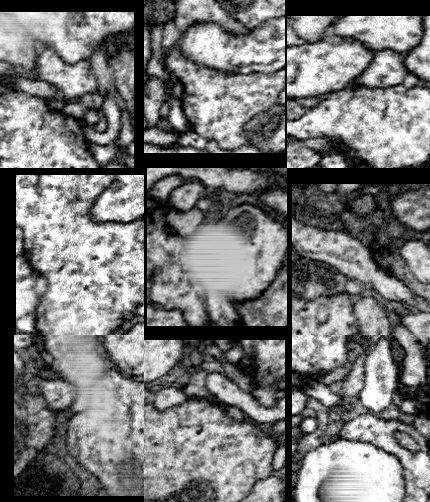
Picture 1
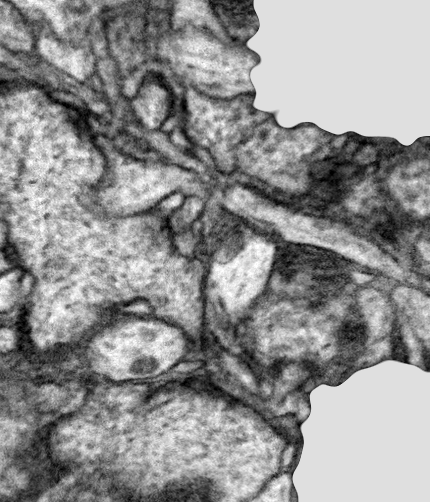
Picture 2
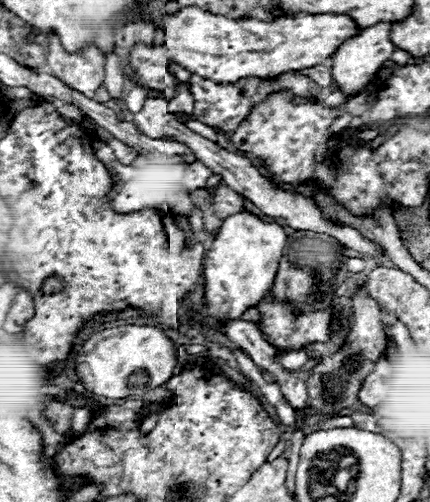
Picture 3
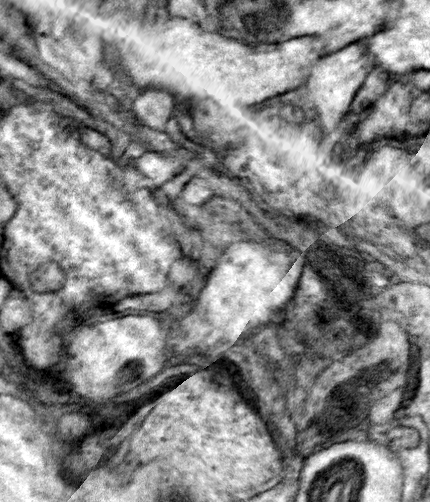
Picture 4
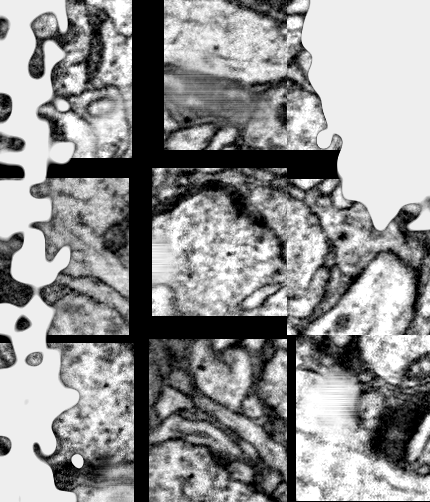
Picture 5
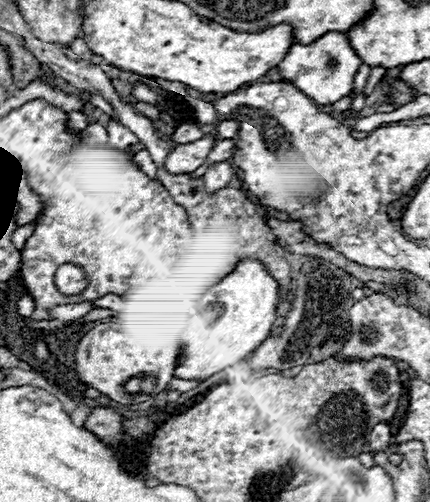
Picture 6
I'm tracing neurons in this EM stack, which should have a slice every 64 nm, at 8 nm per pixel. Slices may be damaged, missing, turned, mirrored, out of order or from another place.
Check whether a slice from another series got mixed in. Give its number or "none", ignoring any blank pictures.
none

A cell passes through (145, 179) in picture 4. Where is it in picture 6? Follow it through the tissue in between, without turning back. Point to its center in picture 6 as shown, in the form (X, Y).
(187, 158)

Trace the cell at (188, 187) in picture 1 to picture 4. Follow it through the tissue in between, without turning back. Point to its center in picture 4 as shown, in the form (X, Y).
(198, 193)

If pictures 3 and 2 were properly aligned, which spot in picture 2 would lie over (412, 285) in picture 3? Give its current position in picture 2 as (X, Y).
(425, 299)

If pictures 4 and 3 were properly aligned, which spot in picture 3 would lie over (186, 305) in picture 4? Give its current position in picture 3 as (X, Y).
(185, 287)

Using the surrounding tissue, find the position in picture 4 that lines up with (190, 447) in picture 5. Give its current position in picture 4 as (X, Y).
(36, 114)

